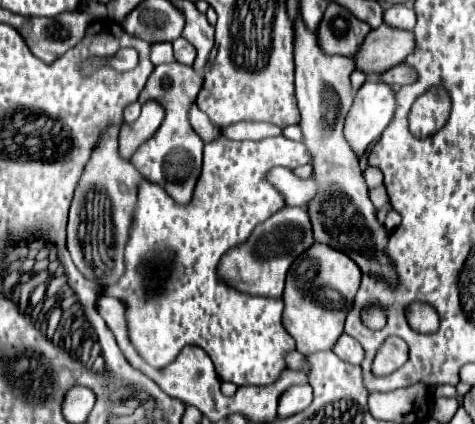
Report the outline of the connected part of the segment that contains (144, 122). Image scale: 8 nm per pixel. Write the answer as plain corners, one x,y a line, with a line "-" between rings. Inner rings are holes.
150,100
142,106
142,114
136,122
132,124
122,124
120,128
120,146
118,146
118,154
124,158
124,160
130,160
132,154
136,152
136,148
146,142
156,130
158,126
162,124
164,120
164,108

